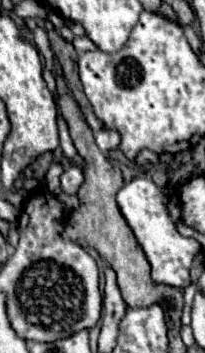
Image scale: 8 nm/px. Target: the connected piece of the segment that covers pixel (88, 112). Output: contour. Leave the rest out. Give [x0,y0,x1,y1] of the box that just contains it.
[48,29,104,133]

